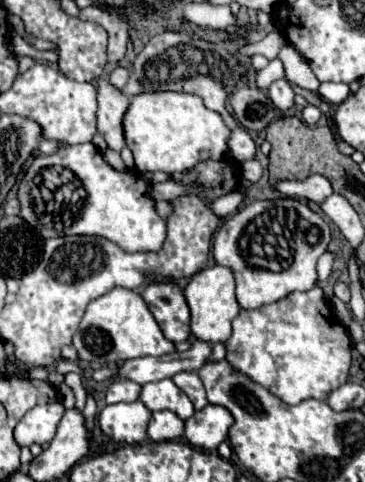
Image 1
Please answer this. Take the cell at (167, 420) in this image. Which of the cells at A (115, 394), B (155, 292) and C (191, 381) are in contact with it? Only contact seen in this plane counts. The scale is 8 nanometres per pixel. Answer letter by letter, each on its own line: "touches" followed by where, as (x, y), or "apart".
A: apart
B: apart
C: apart

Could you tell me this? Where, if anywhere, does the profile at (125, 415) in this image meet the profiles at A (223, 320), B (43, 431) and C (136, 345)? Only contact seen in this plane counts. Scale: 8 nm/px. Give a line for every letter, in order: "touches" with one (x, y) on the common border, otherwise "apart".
A: apart
B: apart
C: apart

